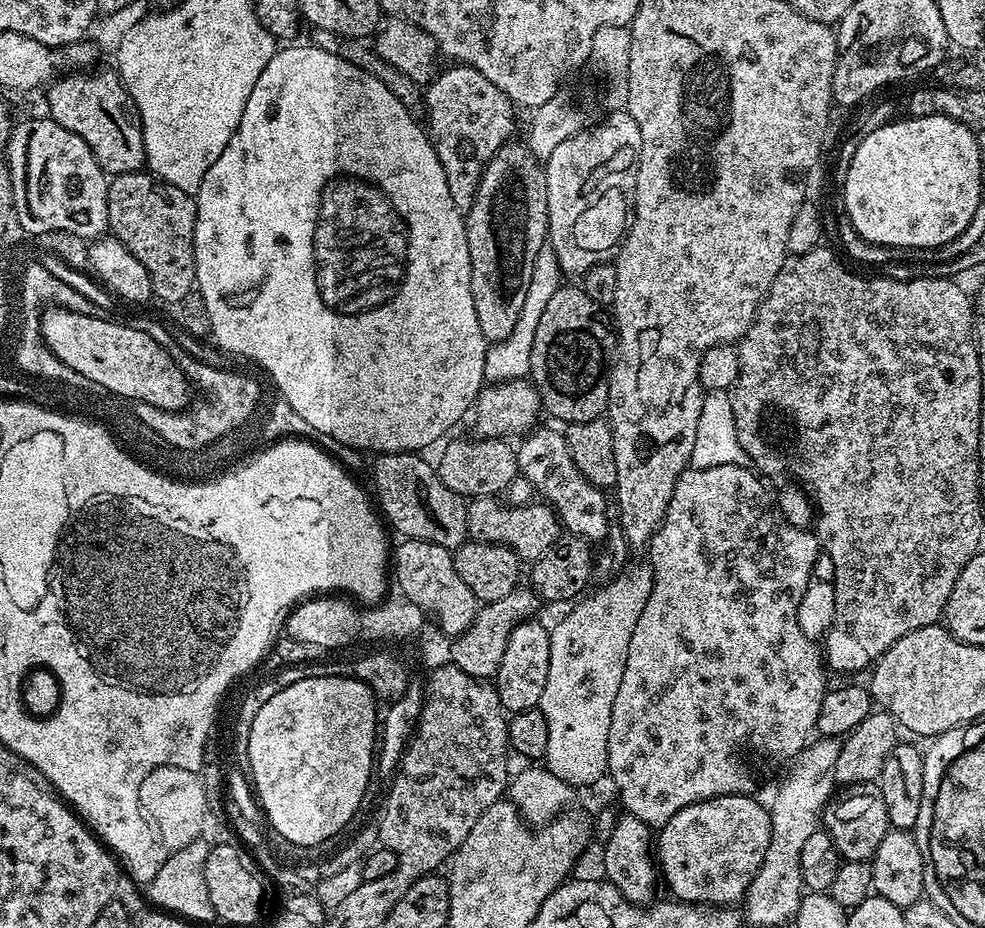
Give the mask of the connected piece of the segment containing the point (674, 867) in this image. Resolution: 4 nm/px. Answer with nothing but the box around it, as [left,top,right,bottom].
[658,794,772,906]

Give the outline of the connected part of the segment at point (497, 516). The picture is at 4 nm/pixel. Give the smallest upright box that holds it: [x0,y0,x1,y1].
[467,496,562,562]

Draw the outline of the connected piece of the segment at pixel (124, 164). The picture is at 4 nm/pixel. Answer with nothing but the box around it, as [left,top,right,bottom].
[47,71,145,177]

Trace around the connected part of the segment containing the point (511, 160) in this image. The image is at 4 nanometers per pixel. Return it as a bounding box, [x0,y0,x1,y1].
[466,142,548,342]

